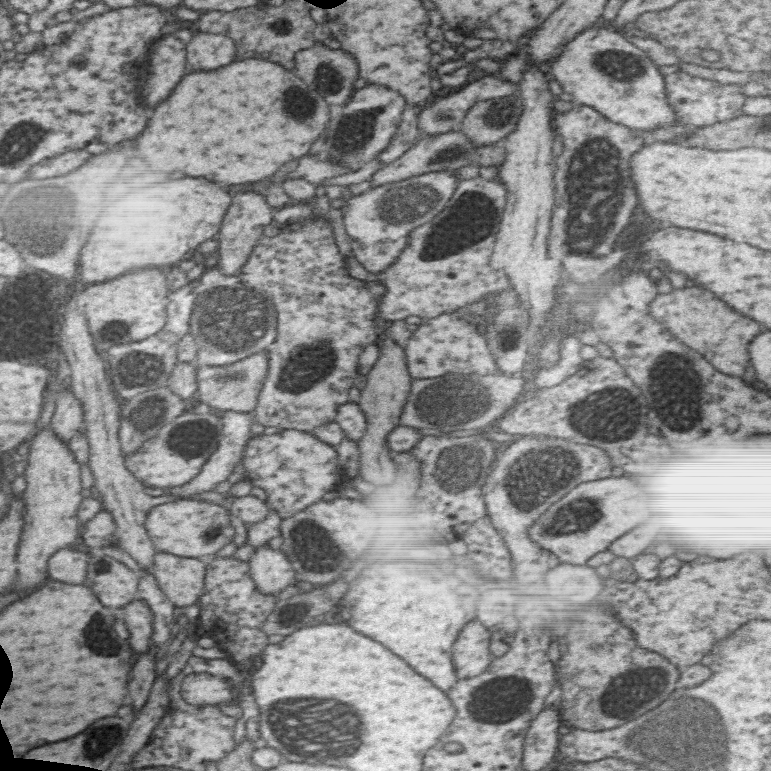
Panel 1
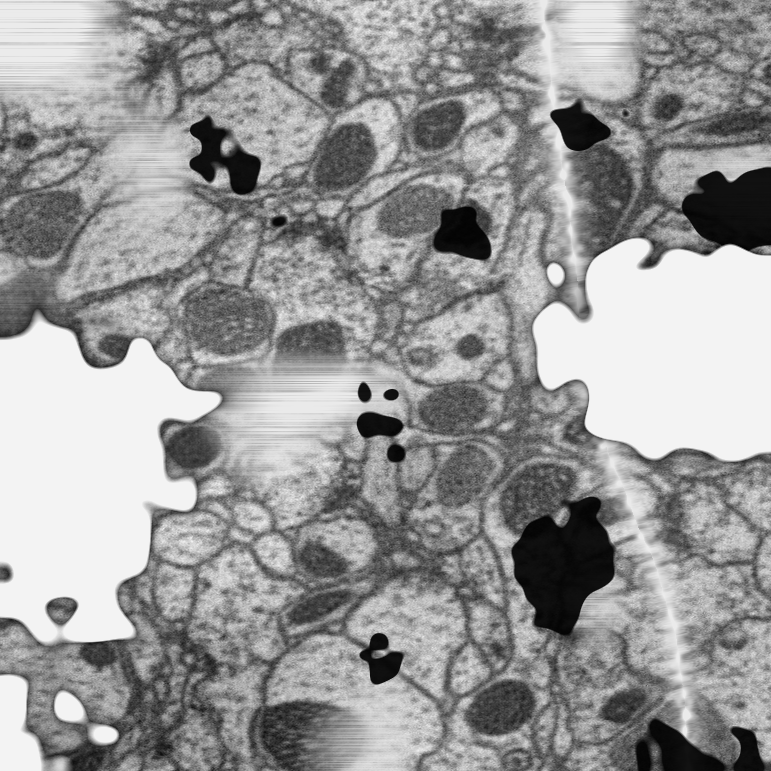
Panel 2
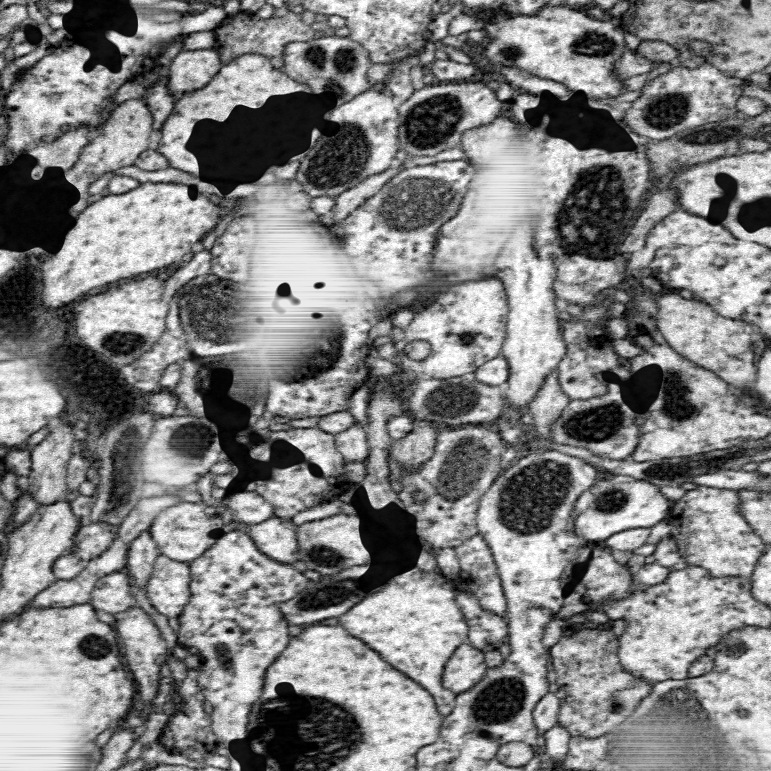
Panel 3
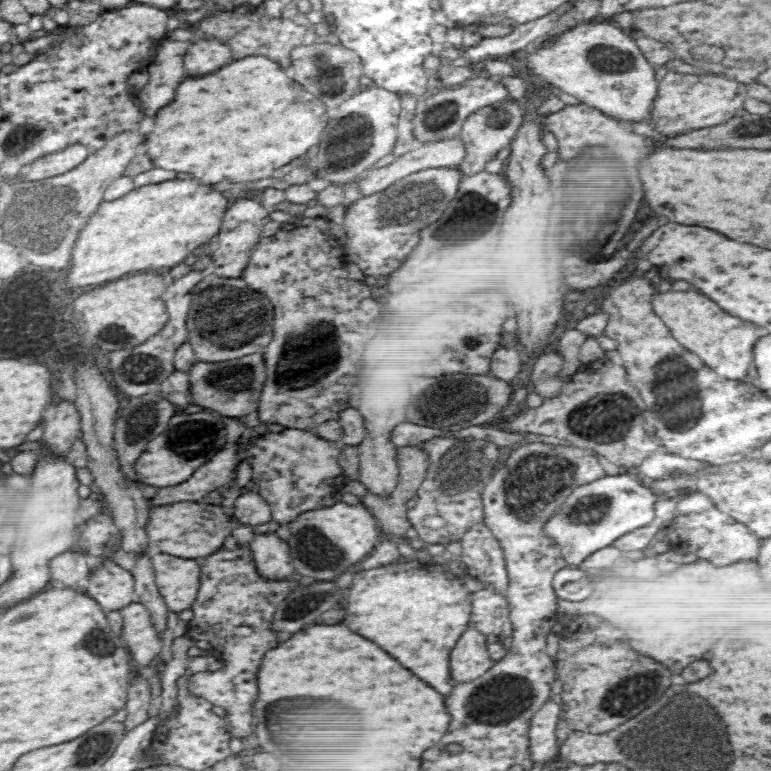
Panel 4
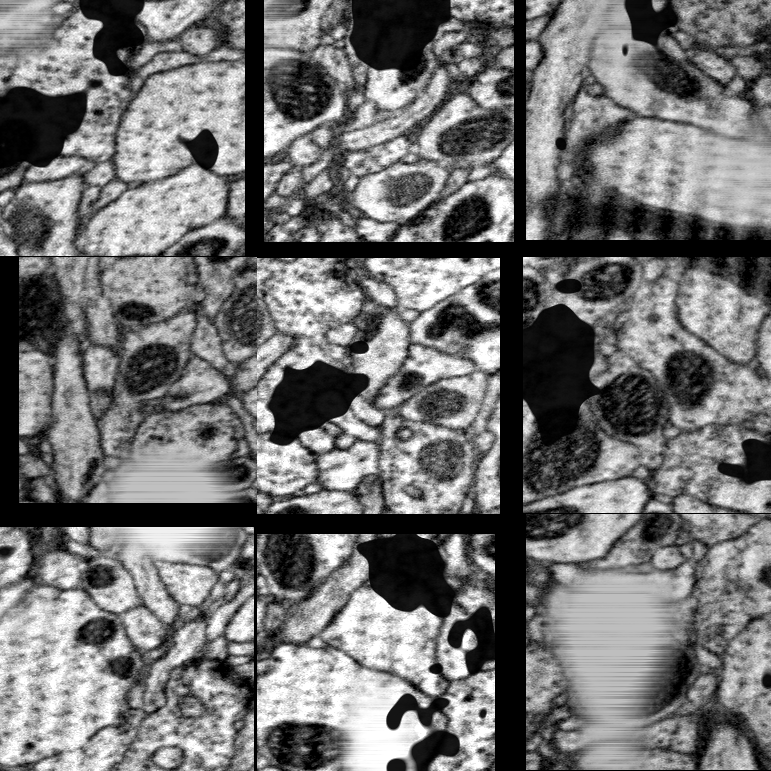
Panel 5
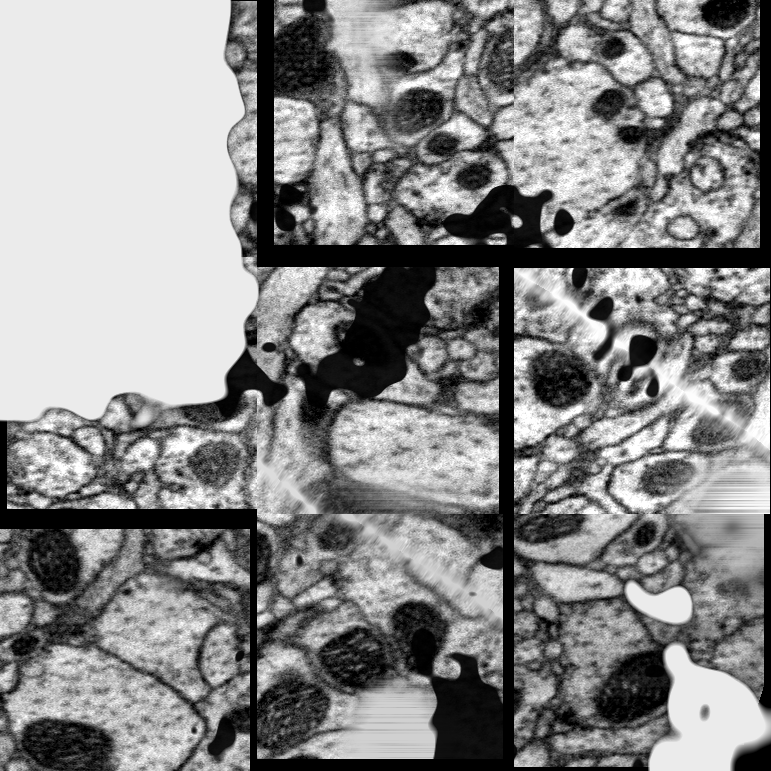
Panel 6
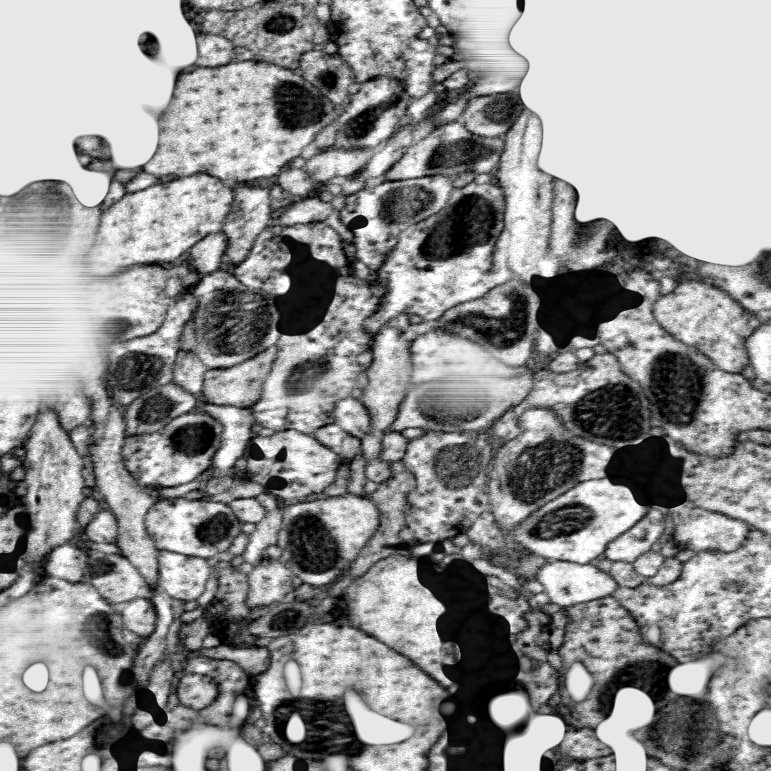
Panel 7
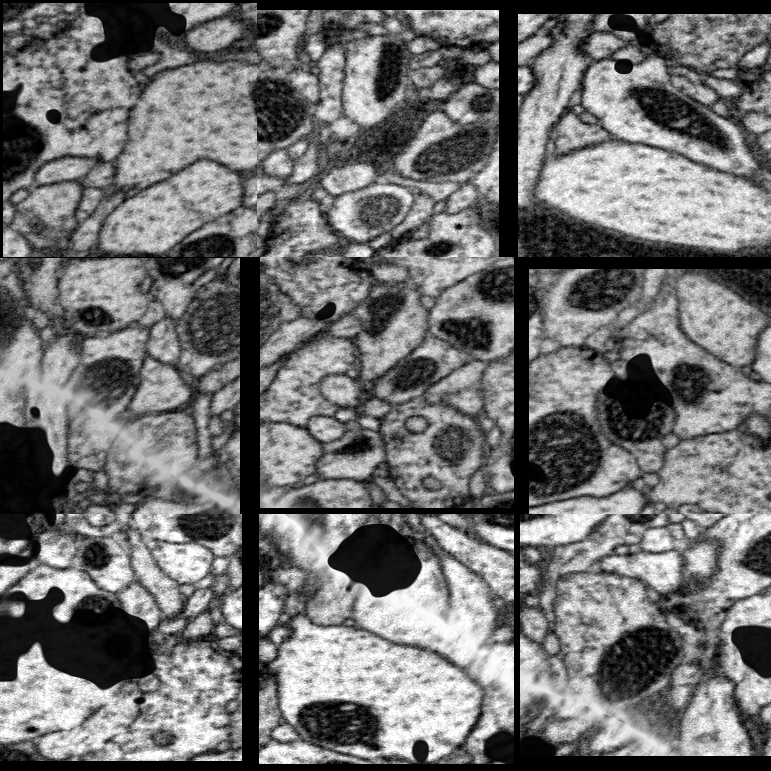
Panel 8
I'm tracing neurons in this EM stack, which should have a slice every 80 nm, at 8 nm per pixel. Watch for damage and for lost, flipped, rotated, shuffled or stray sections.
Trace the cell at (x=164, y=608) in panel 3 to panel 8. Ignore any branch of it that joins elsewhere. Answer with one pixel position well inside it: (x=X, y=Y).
(x=186, y=564)

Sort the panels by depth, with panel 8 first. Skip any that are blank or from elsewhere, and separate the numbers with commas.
8, 5, 6, 7, 1, 4, 2, 3

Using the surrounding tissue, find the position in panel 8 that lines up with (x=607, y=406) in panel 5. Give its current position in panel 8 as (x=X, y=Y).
(x=605, y=415)

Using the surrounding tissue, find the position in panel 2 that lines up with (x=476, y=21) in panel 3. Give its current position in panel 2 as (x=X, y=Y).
(x=477, y=28)

